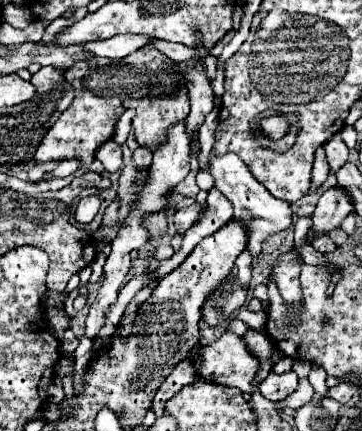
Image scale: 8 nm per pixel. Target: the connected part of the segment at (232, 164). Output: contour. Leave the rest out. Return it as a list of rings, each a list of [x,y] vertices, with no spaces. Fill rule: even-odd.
[[[226,153],[226,155],[210,155],[210,175],[214,177],[214,187],[234,205],[234,219],[238,219],[242,225],[246,225],[248,245],[246,251],[252,255],[252,269],[258,265],[258,255],[262,251],[262,241],[278,231],[284,231],[292,225],[292,211],[290,205],[282,199],[276,199],[270,195],[262,183],[254,179],[254,175],[248,171],[248,167],[238,159],[238,155]]]

